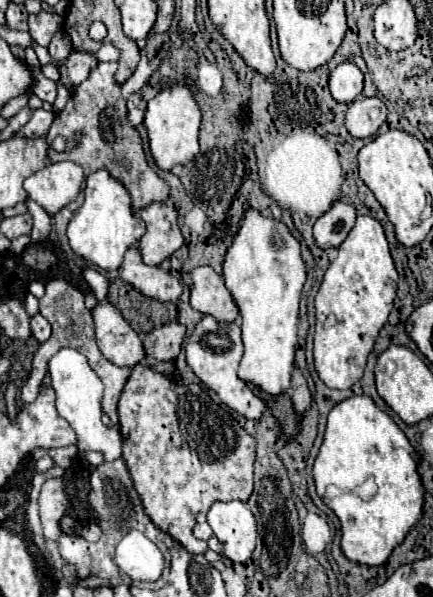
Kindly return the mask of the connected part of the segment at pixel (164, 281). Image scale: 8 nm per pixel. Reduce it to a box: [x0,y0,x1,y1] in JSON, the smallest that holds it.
[120,247,182,301]

